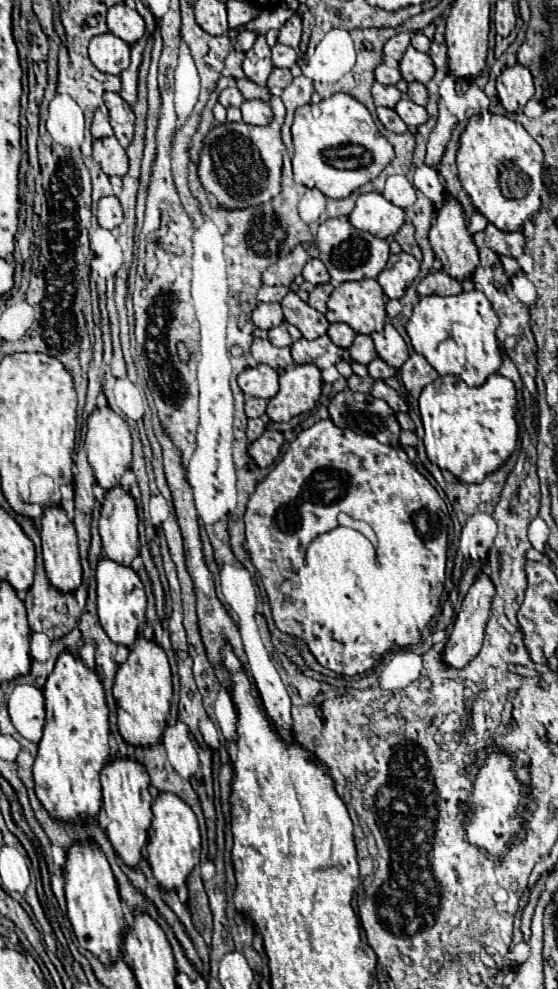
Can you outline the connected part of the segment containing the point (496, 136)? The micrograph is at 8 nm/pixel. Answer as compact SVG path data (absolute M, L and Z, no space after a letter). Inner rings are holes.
M500 114L472 116L460 136L456 156L458 180L468 192L474 208L502 232L516 232L526 220L532 220L542 208L542 164L540 144L524 130L522 124Z

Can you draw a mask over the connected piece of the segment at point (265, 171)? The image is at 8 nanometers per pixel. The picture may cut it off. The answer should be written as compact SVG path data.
M271 95L270 105L273 111L270 126L248 126L244 122L226 122L206 136L198 176L202 188L208 192L210 200L216 202L218 206L226 208L256 206L262 202L270 202L270 198L280 194L280 172L284 152L280 126L284 122L286 110L281 98L275 95Z

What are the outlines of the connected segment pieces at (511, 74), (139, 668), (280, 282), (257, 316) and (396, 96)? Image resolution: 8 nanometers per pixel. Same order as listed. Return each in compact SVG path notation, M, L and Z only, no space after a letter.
M522 64L504 68L496 88L498 88L500 102L508 112L522 112L524 104L534 96L532 74Z
M138 636L138 642L130 648L128 660L118 668L116 682L114 682L114 698L118 704L118 730L122 738L132 744L132 746L154 746L162 740L166 720L170 714L170 700L172 700L172 674L170 674L170 664L164 654L164 650L154 642L154 640L144 640Z
M296 246L288 256L280 258L274 266L270 266L264 276L262 282L268 286L290 286L294 282L294 278L302 272L302 268L308 262L308 252L302 246Z
M272 302L272 304L258 304L256 310L252 312L252 320L258 328L262 330L270 330L274 326L278 326L284 316L282 316L282 308L278 302Z
M374 82L372 86L372 98L376 106L386 106L386 108L394 108L398 104L398 100L402 98L400 90L396 86L386 86L380 82Z

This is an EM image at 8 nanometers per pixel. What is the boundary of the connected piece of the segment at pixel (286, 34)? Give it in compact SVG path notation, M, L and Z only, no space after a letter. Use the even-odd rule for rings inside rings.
M294 14L290 20L286 20L280 28L278 28L278 42L298 48L300 44L300 36L302 36L302 22L300 16Z

